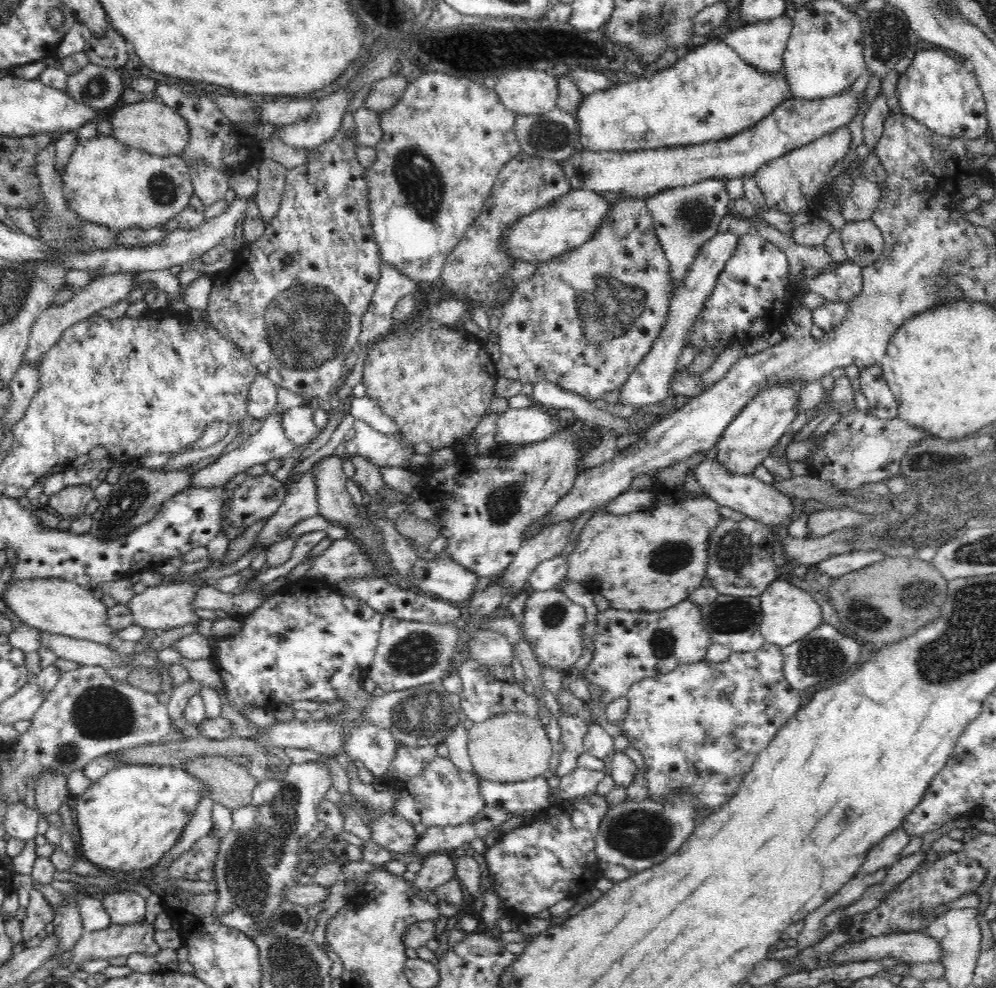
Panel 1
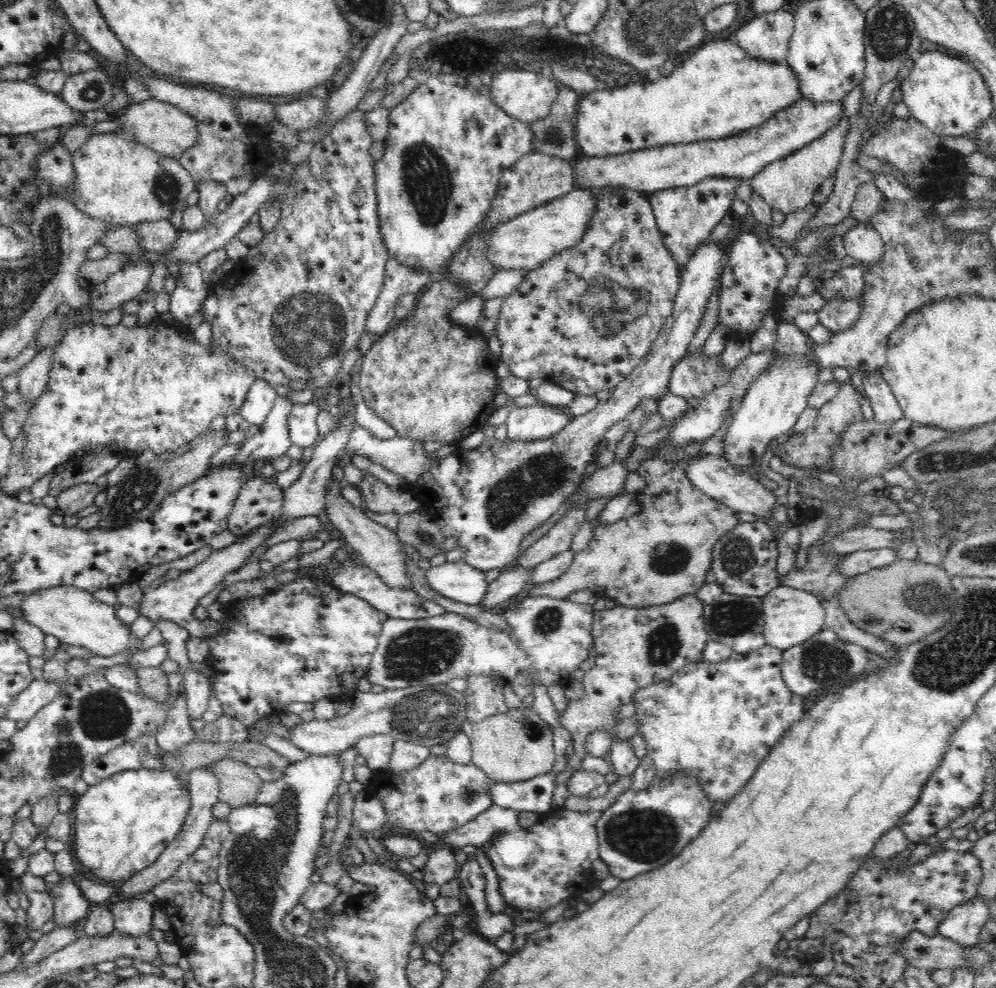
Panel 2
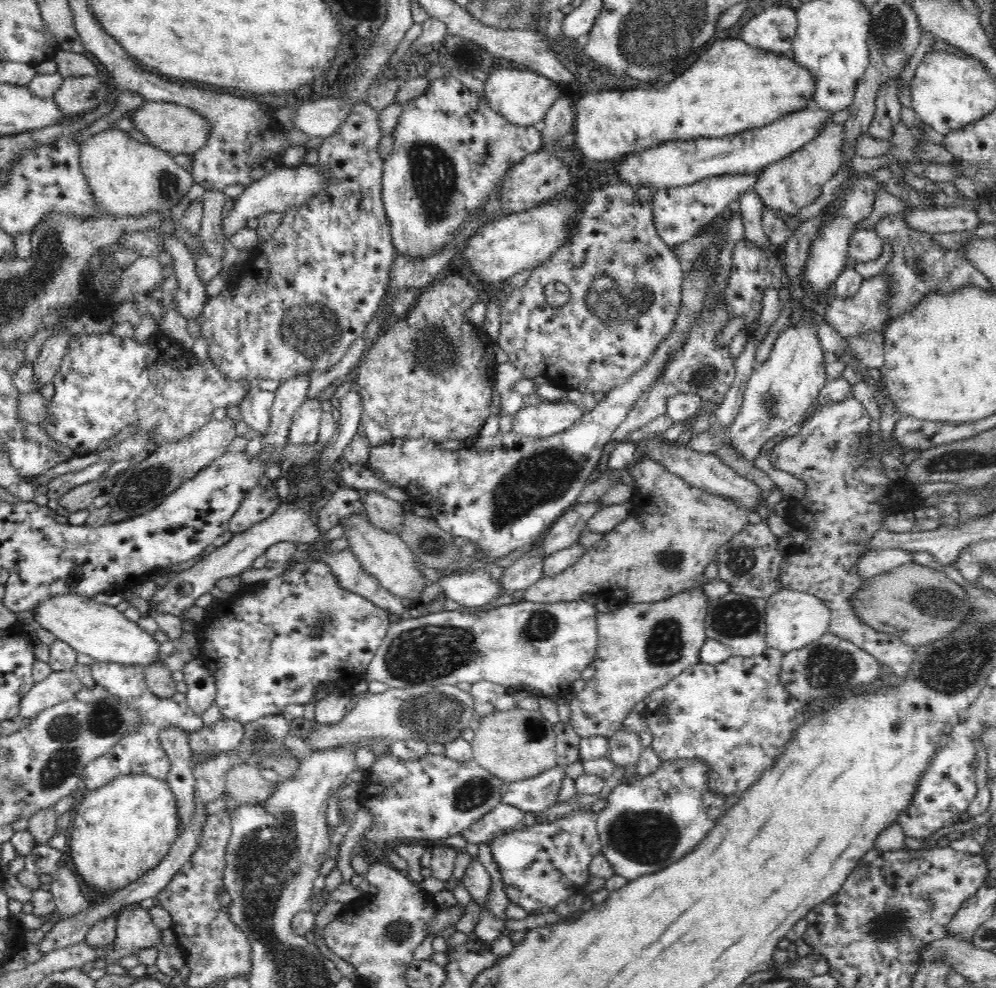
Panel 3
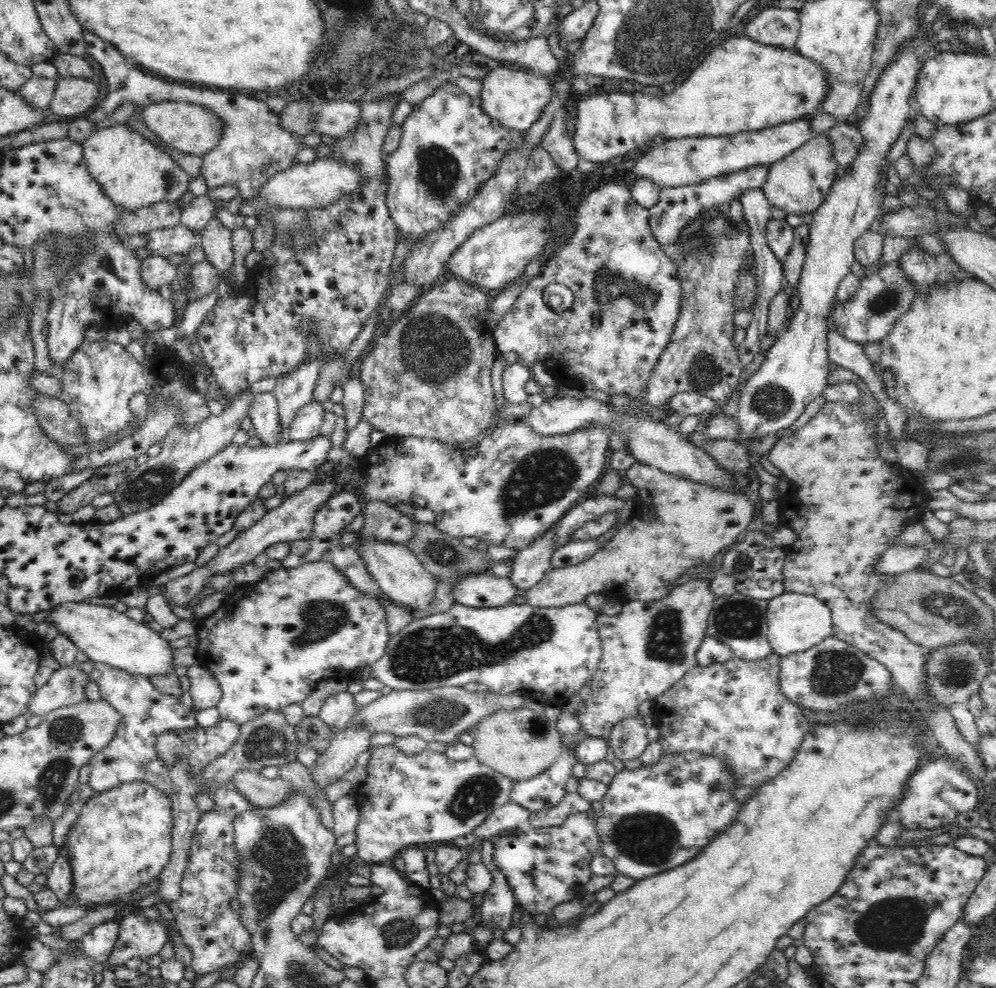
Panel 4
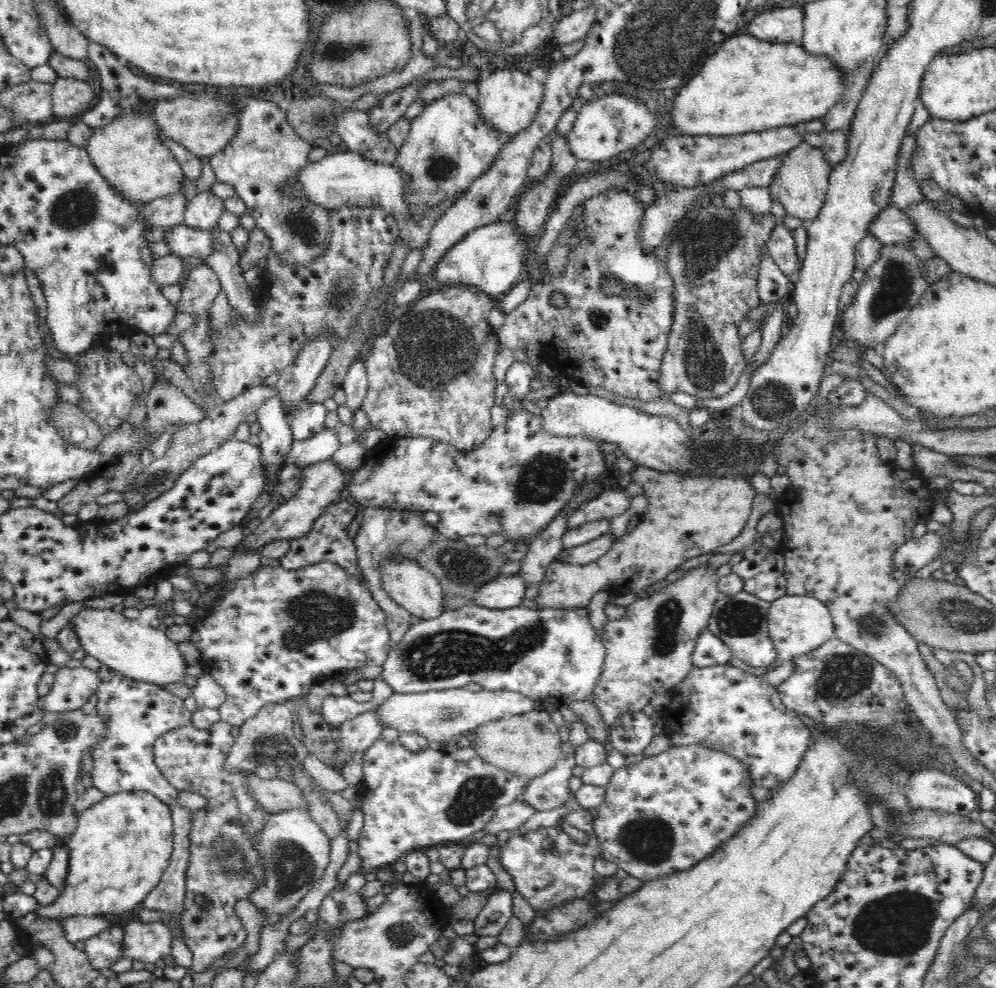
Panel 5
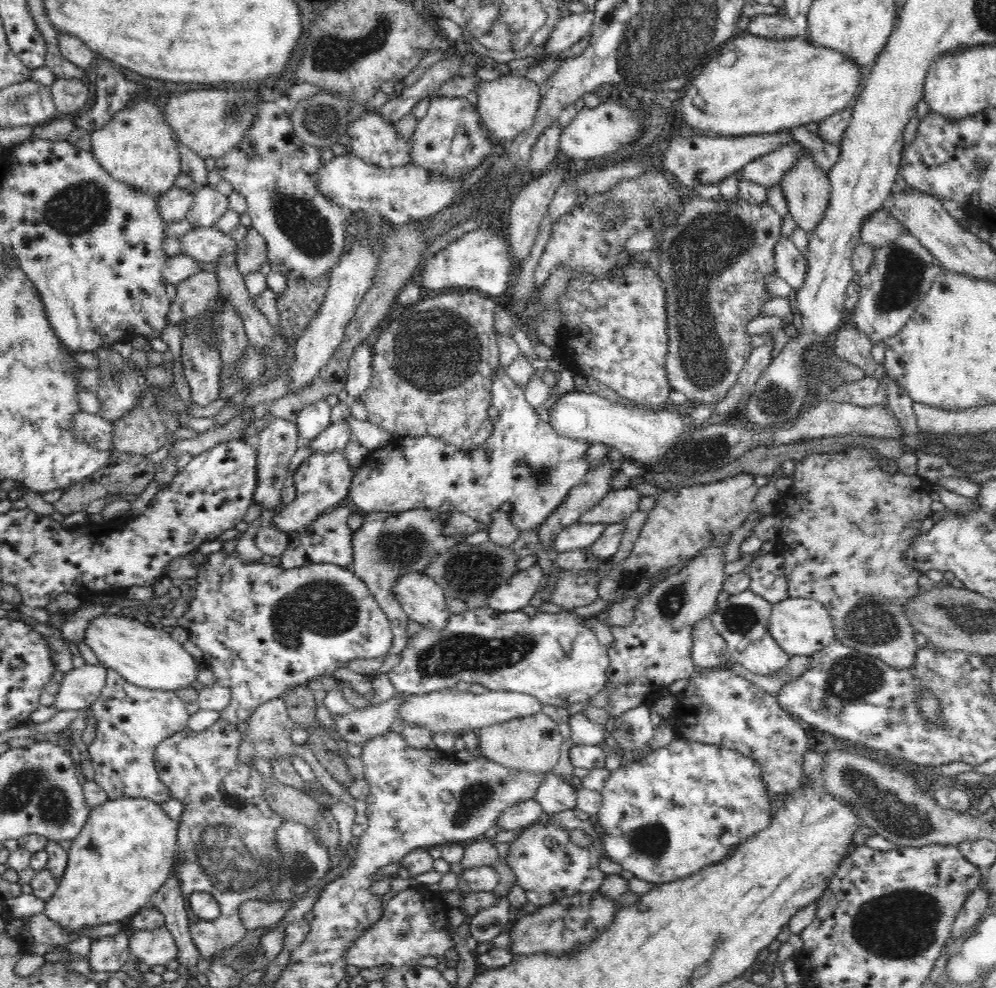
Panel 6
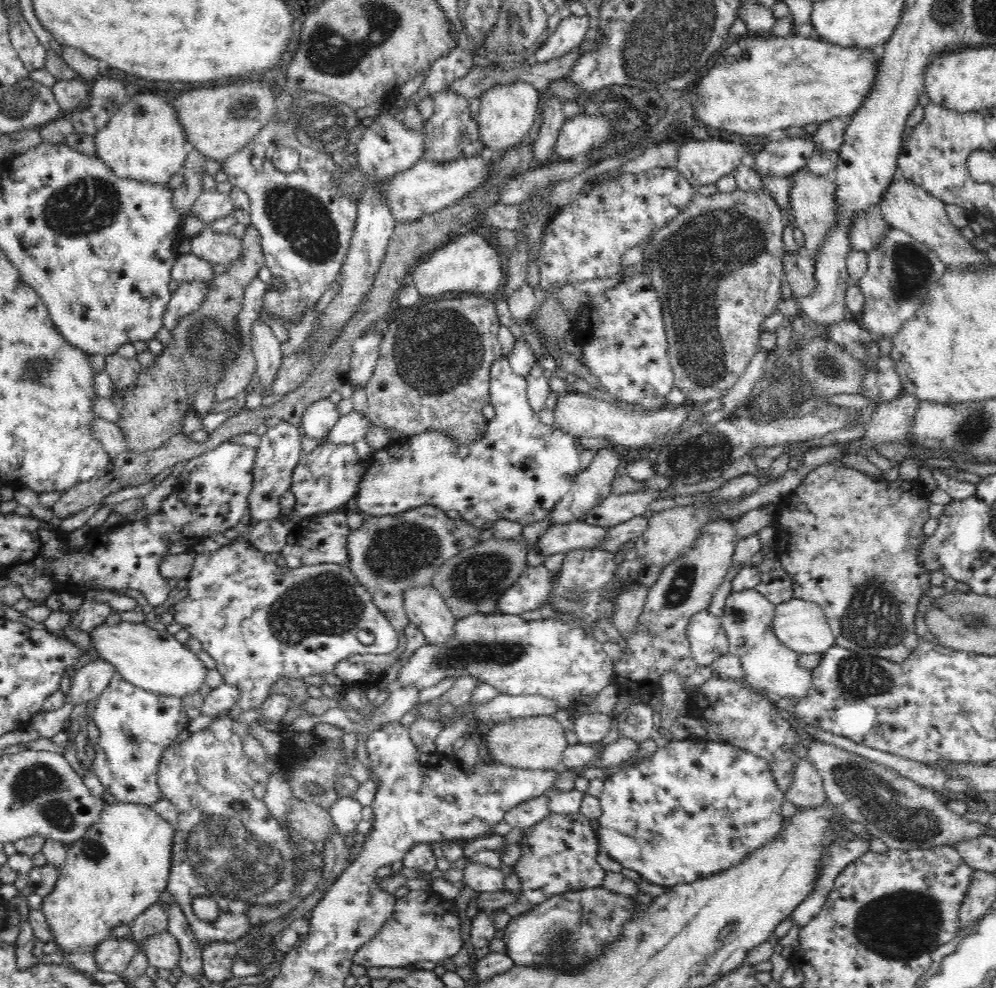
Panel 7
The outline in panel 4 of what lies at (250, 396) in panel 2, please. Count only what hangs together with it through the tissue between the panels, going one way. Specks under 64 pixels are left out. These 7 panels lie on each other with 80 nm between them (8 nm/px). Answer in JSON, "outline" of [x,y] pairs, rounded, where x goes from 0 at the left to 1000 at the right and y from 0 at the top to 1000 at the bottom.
{"outline":[[[274,397],[258,398],[253,413],[249,415],[253,433],[265,451],[277,451],[284,447],[284,434],[279,422],[279,406]]]}

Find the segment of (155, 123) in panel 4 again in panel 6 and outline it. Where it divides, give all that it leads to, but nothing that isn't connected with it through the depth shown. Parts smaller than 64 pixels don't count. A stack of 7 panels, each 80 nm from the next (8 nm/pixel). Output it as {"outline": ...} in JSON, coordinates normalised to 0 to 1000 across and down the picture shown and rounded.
{"outline":[[[191,91],[187,95],[175,97],[166,105],[167,122],[173,127],[175,135],[179,137],[179,144],[185,149],[193,151],[203,161],[219,162],[238,150],[247,138],[249,130],[255,126],[259,117],[260,105],[263,99],[259,91],[249,93],[243,91]]]}

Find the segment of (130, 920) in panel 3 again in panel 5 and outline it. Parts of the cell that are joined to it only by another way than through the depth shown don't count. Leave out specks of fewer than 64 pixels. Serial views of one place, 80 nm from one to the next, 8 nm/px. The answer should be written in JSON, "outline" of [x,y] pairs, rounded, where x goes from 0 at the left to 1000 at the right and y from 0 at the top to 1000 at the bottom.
{"outline":[[[143,931],[131,932],[124,939],[122,968],[131,968],[135,972],[159,974],[171,968],[173,962],[173,942],[163,933],[147,935]]]}

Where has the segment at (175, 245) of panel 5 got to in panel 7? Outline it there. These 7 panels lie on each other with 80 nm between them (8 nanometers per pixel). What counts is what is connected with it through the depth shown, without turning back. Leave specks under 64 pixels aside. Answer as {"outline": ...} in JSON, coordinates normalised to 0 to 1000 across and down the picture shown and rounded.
{"outline":[[[209,229],[196,240],[190,241],[192,255],[213,267],[230,268],[245,255],[243,241],[231,237],[214,235]]]}

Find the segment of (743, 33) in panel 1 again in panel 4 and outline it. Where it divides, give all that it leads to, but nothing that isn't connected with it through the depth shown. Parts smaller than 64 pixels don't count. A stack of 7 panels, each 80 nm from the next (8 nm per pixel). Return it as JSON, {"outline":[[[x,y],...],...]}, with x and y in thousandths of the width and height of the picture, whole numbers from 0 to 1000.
{"outline":[[[769,6],[749,26],[748,34],[769,46],[799,48],[803,32],[802,10]]]}

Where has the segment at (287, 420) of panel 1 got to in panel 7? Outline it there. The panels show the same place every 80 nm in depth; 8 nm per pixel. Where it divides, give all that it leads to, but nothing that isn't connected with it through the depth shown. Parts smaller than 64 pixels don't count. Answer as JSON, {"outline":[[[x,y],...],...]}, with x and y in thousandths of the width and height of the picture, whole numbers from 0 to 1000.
{"outline":[[[330,402],[318,405],[305,417],[301,427],[301,436],[307,442],[325,447],[341,422],[339,408],[336,409]]]}

